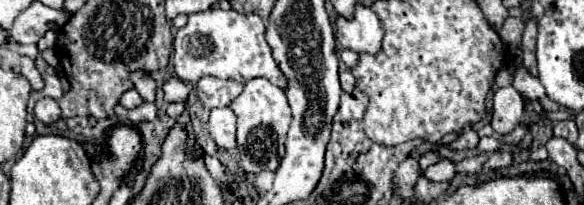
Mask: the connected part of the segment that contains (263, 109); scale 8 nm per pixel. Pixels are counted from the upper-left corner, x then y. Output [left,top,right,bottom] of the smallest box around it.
[230,79,290,173]

